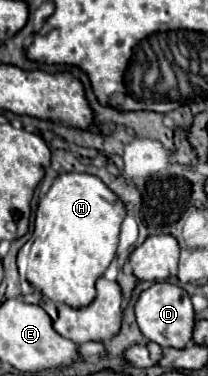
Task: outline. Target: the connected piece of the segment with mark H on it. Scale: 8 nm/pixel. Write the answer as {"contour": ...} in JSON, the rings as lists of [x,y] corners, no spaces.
{"contour":[[[88,173],[58,175],[36,209],[28,281],[50,301],[60,301],[76,309],[92,303],[96,297],[96,279],[102,277],[116,257],[124,215],[124,203],[98,177]]]}

